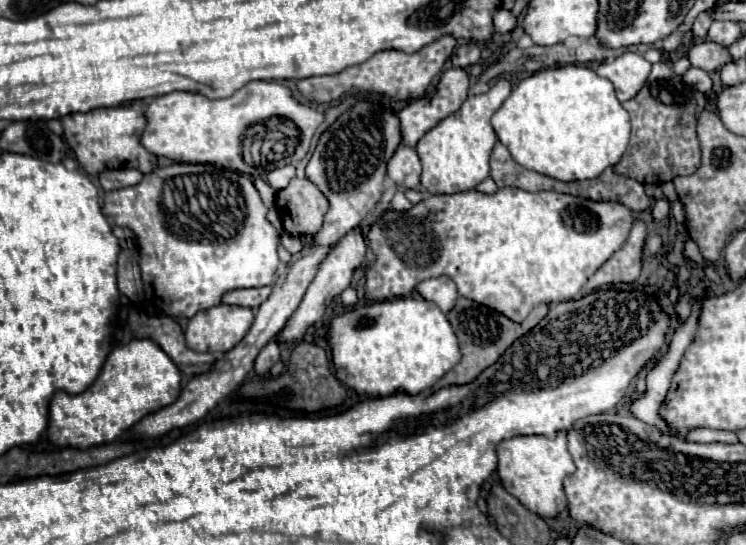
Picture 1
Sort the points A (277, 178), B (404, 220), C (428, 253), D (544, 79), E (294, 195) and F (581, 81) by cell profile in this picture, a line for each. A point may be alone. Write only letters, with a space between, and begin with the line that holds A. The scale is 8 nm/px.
A
B C
D F
E

